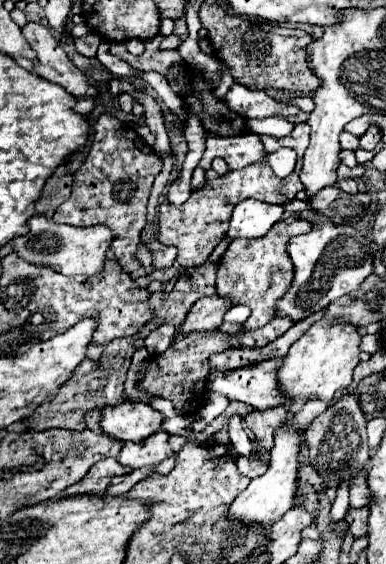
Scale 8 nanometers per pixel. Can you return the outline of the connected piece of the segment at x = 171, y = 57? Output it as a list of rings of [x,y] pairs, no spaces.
[[[157,34],[153,40],[145,42],[143,56],[129,54],[127,48],[125,48],[125,44],[111,44],[109,52],[113,56],[125,60],[127,64],[131,64],[139,72],[151,72],[151,70],[155,70],[159,74],[167,74],[173,64],[177,64],[177,62],[183,64],[183,60],[181,60],[181,56],[179,56],[177,50],[159,50],[161,40],[163,40],[163,36]]]

